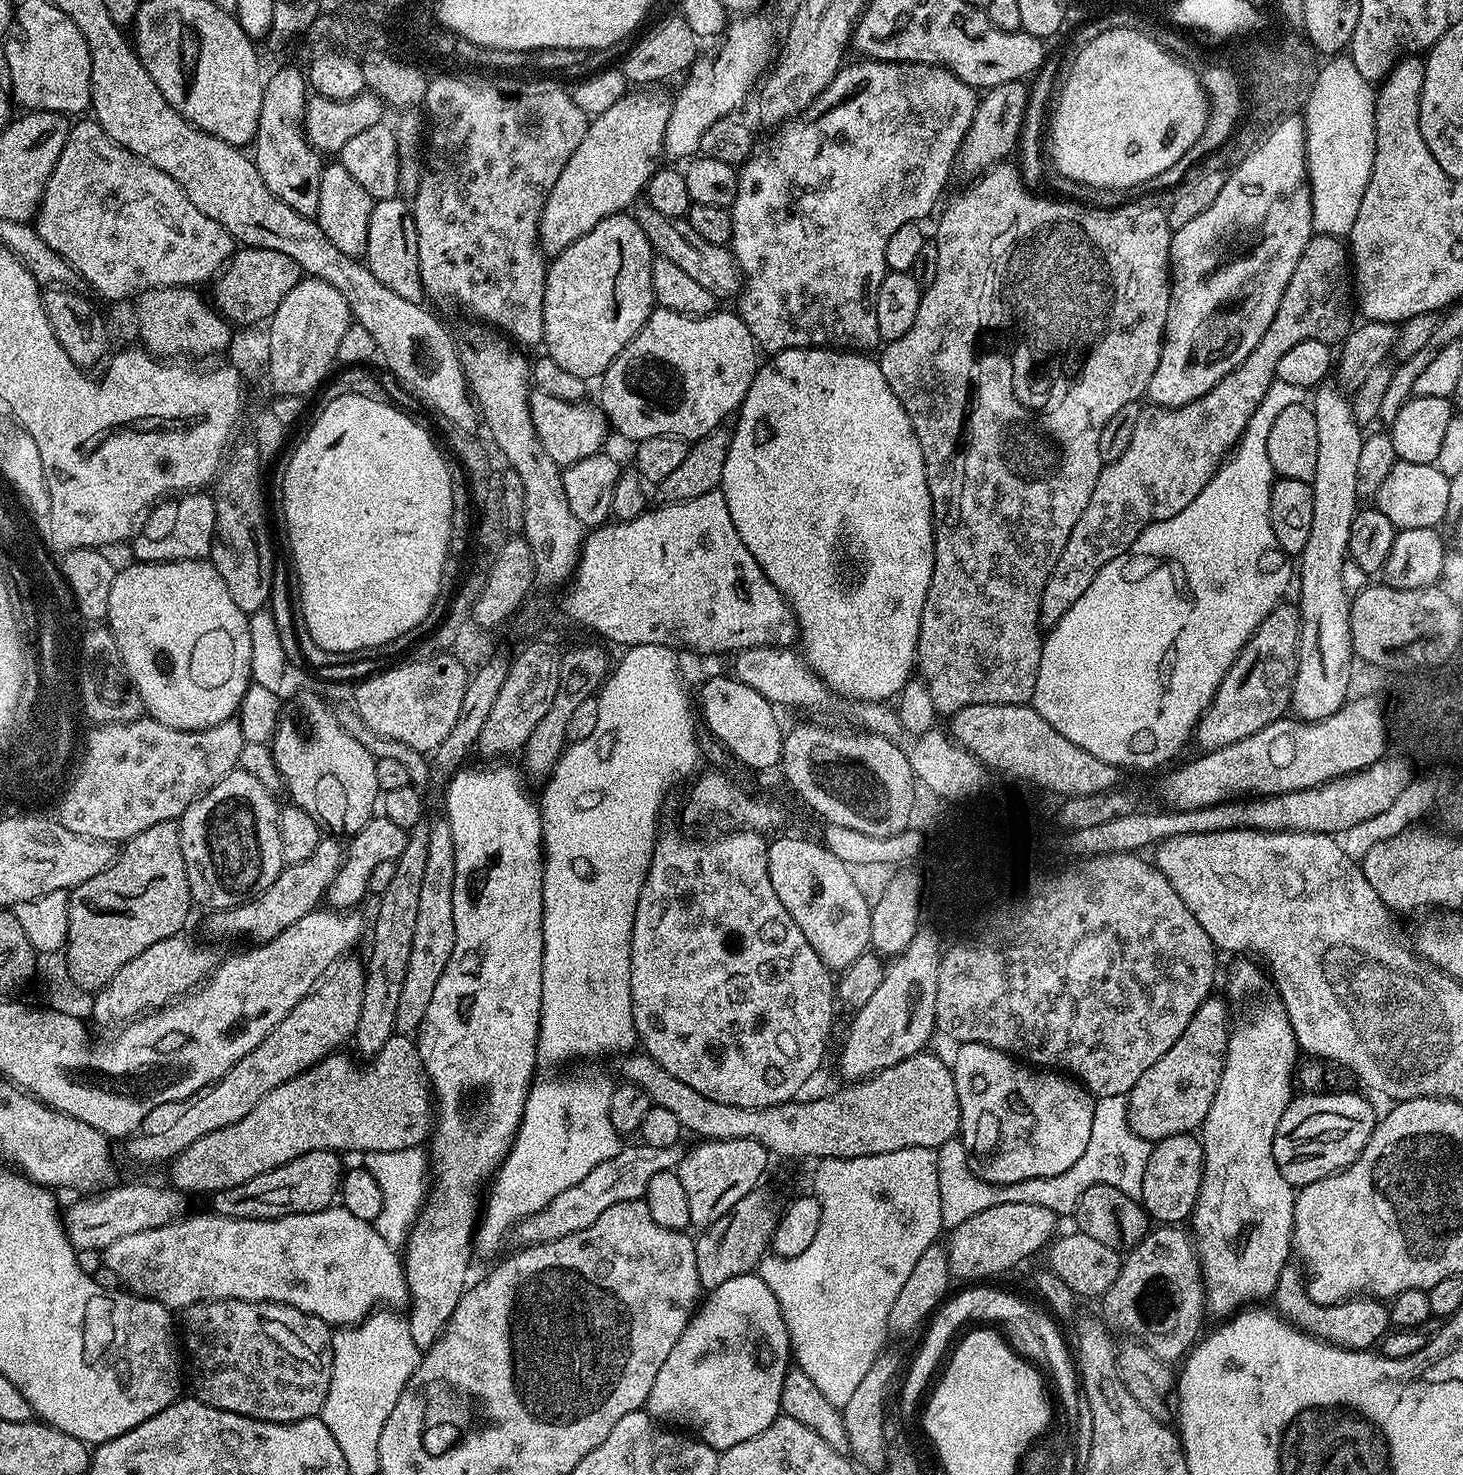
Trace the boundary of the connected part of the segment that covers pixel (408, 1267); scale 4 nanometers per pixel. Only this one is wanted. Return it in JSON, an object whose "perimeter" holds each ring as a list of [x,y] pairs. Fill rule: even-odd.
{"perimeter":[[[492,762],[489,768],[470,768],[463,766],[452,775],[446,785],[448,793],[444,796],[443,815],[450,826],[450,834],[454,834],[454,950],[450,954],[450,962],[446,962],[446,970],[442,970],[442,978],[438,978],[438,986],[434,986],[434,995],[430,997],[430,1007],[426,1009],[426,1018],[418,1029],[418,1047],[420,1060],[424,1064],[424,1071],[428,1077],[434,1097],[434,1127],[430,1137],[430,1191],[425,1199],[420,1216],[408,1232],[408,1242],[402,1249],[402,1263],[404,1277],[408,1283],[410,1307],[406,1312],[406,1319],[410,1326],[410,1335],[414,1338],[414,1346],[427,1350],[440,1339],[445,1326],[454,1314],[454,1306],[464,1296],[470,1287],[468,1267],[474,1257],[474,1237],[478,1227],[478,1217],[482,1212],[482,1188],[480,1183],[491,1181],[500,1163],[508,1157],[508,1151],[520,1129],[524,1117],[524,1107],[528,1091],[532,1089],[538,1065],[538,1049],[536,1039],[540,1037],[540,1007],[542,1006],[542,954],[544,953],[544,931],[542,918],[542,878],[544,877],[544,827],[540,821],[540,805],[537,797],[532,797],[524,789],[525,777],[519,767],[511,768],[508,762]]]}

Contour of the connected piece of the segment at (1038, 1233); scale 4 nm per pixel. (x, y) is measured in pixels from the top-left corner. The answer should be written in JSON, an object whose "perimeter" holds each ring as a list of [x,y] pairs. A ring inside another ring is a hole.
{"perimeter":[[[1007,1202],[1005,1205],[991,1206],[988,1210],[974,1214],[972,1218],[966,1219],[961,1225],[953,1227],[946,1236],[946,1247],[948,1250],[948,1268],[953,1277],[960,1276],[964,1282],[984,1282],[987,1276],[996,1276],[999,1272],[1008,1272],[1015,1264],[1023,1262],[1027,1256],[1032,1256],[1036,1251],[1047,1249],[1050,1241],[1057,1235],[1056,1229],[1058,1217],[1054,1210],[1046,1210],[1046,1206],[1027,1204],[1026,1202]]]}

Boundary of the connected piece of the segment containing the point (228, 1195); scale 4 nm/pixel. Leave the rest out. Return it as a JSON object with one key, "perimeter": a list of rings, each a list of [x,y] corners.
{"perimeter":[[[330,1148],[310,1150],[310,1154],[302,1154],[274,1170],[266,1170],[266,1174],[258,1174],[258,1178],[250,1178],[250,1182],[242,1182],[242,1186],[230,1186],[221,1192],[211,1193],[211,1211],[217,1216],[229,1216],[239,1220],[277,1220],[279,1216],[320,1212],[323,1208],[331,1208],[340,1190],[342,1179],[340,1160],[341,1157]]]}

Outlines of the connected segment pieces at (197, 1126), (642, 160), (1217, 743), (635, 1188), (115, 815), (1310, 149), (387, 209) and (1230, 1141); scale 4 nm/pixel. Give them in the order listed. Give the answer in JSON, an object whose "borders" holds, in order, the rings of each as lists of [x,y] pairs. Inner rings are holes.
{"borders":[[[[341,959],[332,971],[321,979],[320,983],[302,998],[302,1002],[298,1002],[298,1006],[294,1006],[294,1010],[290,1010],[290,1014],[286,1014],[286,1018],[282,1018],[282,1022],[278,1022],[278,1026],[274,1026],[274,1030],[270,1030],[270,1034],[266,1034],[266,1038],[262,1038],[262,1042],[253,1052],[246,1054],[246,1058],[237,1062],[212,1087],[205,1088],[195,1098],[187,1101],[179,1109],[181,1112],[161,1132],[145,1131],[143,1134],[133,1135],[127,1141],[127,1144],[129,1143],[129,1158],[137,1160],[140,1164],[160,1164],[163,1160],[165,1162],[171,1161],[179,1156],[182,1150],[186,1150],[194,1142],[198,1142],[198,1138],[202,1138],[206,1134],[214,1134],[214,1130],[234,1126],[234,1122],[246,1118],[246,1114],[250,1114],[250,1110],[254,1110],[254,1106],[258,1106],[258,1102],[262,1102],[262,1098],[266,1098],[266,1094],[270,1094],[270,1090],[278,1090],[278,1086],[290,1082],[295,1076],[305,1072],[307,1068],[313,1068],[319,1060],[343,1049],[340,1047],[347,1040],[349,1043],[355,1037],[358,1014],[362,1014],[362,994],[364,993],[366,968],[361,961],[359,964],[358,961],[352,959]]],[[[632,90],[589,123],[578,150],[570,154],[570,162],[562,166],[558,182],[549,190],[540,215],[538,243],[549,257],[578,242],[606,217],[621,215],[637,203],[664,156],[666,122],[673,106],[673,97],[664,92]]],[[[1281,602],[1274,611],[1266,616],[1255,630],[1255,634],[1244,644],[1243,650],[1232,661],[1230,670],[1223,676],[1218,690],[1207,710],[1196,724],[1195,743],[1198,742],[1201,751],[1212,751],[1222,746],[1232,745],[1249,737],[1274,721],[1283,719],[1292,703],[1293,684],[1297,676],[1297,658],[1300,643],[1300,613],[1292,603]]],[[[635,1142],[621,1147],[614,1158],[606,1158],[606,1162],[598,1162],[582,1182],[570,1186],[570,1190],[562,1190],[554,1202],[550,1202],[542,1210],[530,1214],[525,1220],[519,1221],[514,1229],[514,1236],[521,1241],[521,1245],[545,1244],[554,1242],[558,1238],[566,1238],[566,1234],[574,1234],[586,1230],[603,1212],[610,1210],[618,1202],[643,1200],[646,1186],[650,1186],[650,1178],[654,1174],[671,1172],[679,1165],[685,1154],[680,1144],[674,1146],[650,1146],[643,1142]]],[[[151,718],[131,720],[129,724],[96,724],[91,730],[76,781],[60,800],[58,819],[74,834],[109,842],[127,842],[142,834],[142,830],[158,826],[158,822],[176,820],[197,798],[222,782],[226,774],[237,771],[245,744],[242,726],[236,718],[204,730],[178,730]]],[[[1340,54],[1328,65],[1321,67],[1316,73],[1316,81],[1312,87],[1312,93],[1308,103],[1302,109],[1304,133],[1306,134],[1306,158],[1308,159],[1308,185],[1312,191],[1312,226],[1319,235],[1347,237],[1348,231],[1354,226],[1354,218],[1358,218],[1358,206],[1362,206],[1362,194],[1366,194],[1366,186],[1370,182],[1370,174],[1374,166],[1374,150],[1376,149],[1376,94],[1374,84],[1358,74],[1354,62],[1347,55]]],[[[395,196],[373,203],[364,260],[378,282],[388,285],[394,294],[406,298],[406,302],[425,303],[421,270],[418,268],[417,226],[413,220],[411,205],[405,199]]],[[[1240,958],[1232,968],[1232,973],[1228,976],[1228,996],[1232,1000],[1252,1000],[1240,1012],[1240,1017],[1235,1017],[1230,1028],[1228,1038],[1228,1049],[1224,1059],[1224,1069],[1222,1078],[1218,1082],[1218,1094],[1214,1094],[1214,1102],[1210,1102],[1210,1114],[1206,1114],[1202,1125],[1202,1143],[1204,1146],[1204,1173],[1202,1174],[1202,1186],[1198,1190],[1198,1202],[1194,1206],[1190,1217],[1191,1231],[1194,1233],[1194,1243],[1196,1252],[1200,1255],[1200,1275],[1204,1277],[1204,1302],[1209,1313],[1212,1312],[1216,1318],[1227,1318],[1243,1309],[1245,1306],[1255,1305],[1273,1295],[1278,1286],[1278,1278],[1282,1274],[1285,1264],[1289,1263],[1290,1253],[1293,1251],[1292,1231],[1294,1230],[1294,1206],[1296,1205],[1297,1189],[1286,1178],[1282,1178],[1282,1170],[1274,1162],[1274,1130],[1278,1130],[1278,1122],[1282,1122],[1282,1114],[1286,1114],[1286,1106],[1294,1095],[1294,1077],[1298,1072],[1298,1061],[1301,1059],[1300,1044],[1296,1040],[1294,1030],[1290,1026],[1288,1011],[1284,1009],[1284,1003],[1279,998],[1272,1000],[1256,1000],[1267,988],[1270,988],[1270,980],[1265,969],[1259,963],[1251,964],[1251,959]]]]}

